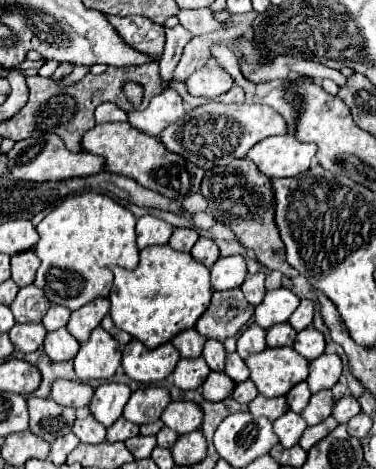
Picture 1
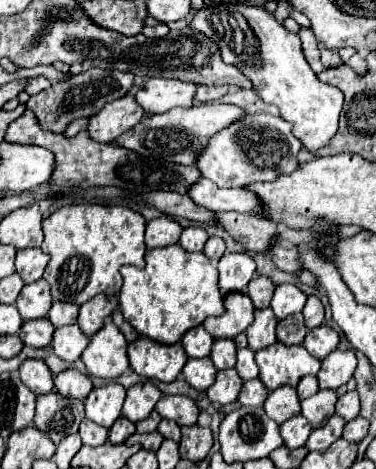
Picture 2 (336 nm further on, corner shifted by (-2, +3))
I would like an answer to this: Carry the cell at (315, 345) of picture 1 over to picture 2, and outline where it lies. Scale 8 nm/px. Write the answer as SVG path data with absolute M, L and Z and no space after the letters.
M321 325L321 327L311 329L311 331L307 333L303 345L307 347L307 351L309 351L313 357L325 359L331 351L337 349L337 345L339 345L339 335L337 335L335 329L327 327L327 325Z

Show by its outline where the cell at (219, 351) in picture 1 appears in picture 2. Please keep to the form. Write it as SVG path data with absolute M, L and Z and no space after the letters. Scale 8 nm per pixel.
M215 339L213 341L213 349L211 349L211 359L215 363L217 369L229 369L235 365L237 357L237 347L233 343L233 339Z

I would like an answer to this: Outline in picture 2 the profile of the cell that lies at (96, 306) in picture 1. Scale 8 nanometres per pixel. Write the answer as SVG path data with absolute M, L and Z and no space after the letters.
M107 295L93 297L91 301L87 301L87 305L81 305L79 327L83 329L83 333L91 337L95 331L99 331L103 327L103 321L115 311L117 305L119 305L117 297L107 297Z

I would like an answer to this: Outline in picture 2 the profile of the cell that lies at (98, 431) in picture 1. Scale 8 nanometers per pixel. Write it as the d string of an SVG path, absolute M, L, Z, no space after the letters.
M83 419L81 427L79 427L79 435L81 435L81 441L83 445L91 445L91 447L97 447L97 445L103 445L107 441L107 435L109 431L89 419Z

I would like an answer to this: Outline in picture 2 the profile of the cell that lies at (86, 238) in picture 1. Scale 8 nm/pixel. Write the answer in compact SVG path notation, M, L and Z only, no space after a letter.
M71 203L59 207L55 213L43 219L43 233L45 241L41 249L51 255L51 261L45 269L43 279L51 285L53 301L69 301L75 305L83 305L91 297L103 295L117 295L121 289L121 265L145 265L145 219L141 213L133 211L127 205L101 205L101 203Z

